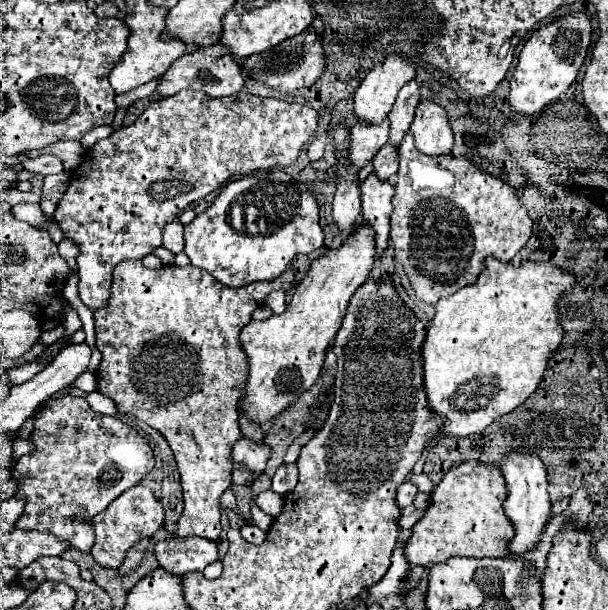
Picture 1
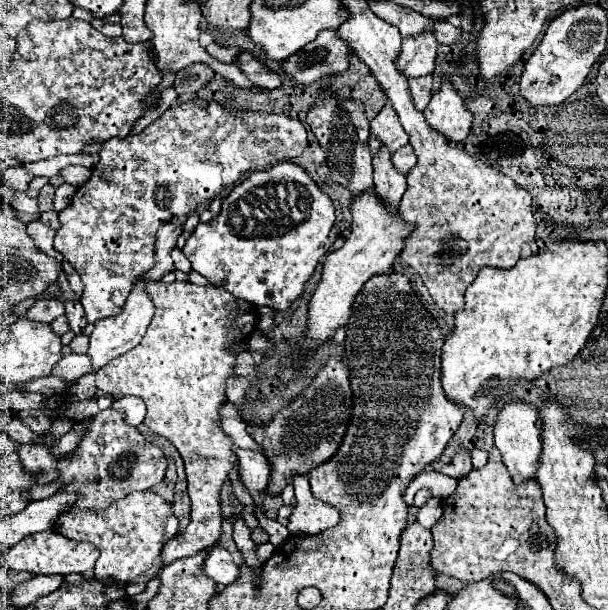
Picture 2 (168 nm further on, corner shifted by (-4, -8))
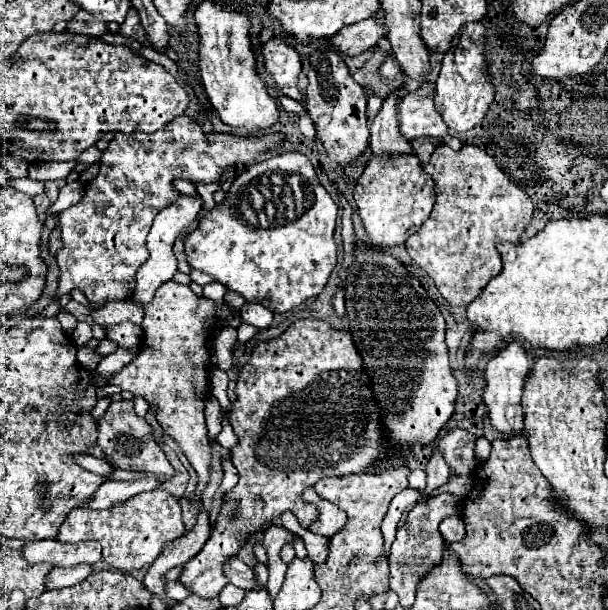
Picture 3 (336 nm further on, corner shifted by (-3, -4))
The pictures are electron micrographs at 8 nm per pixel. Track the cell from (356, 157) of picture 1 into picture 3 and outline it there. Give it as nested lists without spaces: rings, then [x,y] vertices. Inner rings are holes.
[[[424,83],[420,89],[410,91],[402,97],[400,105],[400,131],[406,139],[416,137],[440,137],[454,150],[460,150],[463,143],[451,137],[446,123],[434,109],[434,83]]]

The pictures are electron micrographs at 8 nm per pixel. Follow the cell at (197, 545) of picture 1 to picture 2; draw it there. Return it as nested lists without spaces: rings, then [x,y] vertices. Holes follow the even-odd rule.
[[[213,545],[207,549],[207,559],[203,561],[203,571],[215,583],[223,583],[223,585],[233,583],[239,577],[239,567],[233,563],[229,551],[225,551],[221,545]]]

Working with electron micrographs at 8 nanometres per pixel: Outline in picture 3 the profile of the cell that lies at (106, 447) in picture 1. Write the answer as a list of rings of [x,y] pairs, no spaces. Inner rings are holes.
[[[114,401],[108,411],[100,417],[100,435],[98,445],[106,453],[108,461],[120,469],[132,469],[132,471],[144,471],[144,473],[156,473],[156,475],[172,475],[172,465],[168,463],[164,451],[154,439],[154,429],[146,423],[146,419],[140,419],[134,413],[132,401]]]

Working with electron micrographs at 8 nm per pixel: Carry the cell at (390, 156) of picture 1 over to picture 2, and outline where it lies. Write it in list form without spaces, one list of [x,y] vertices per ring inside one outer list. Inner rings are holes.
[[[405,145],[401,147],[399,151],[393,153],[393,163],[395,163],[395,169],[403,175],[407,175],[411,171],[411,167],[417,163],[417,157],[413,153],[413,147],[411,145]]]

